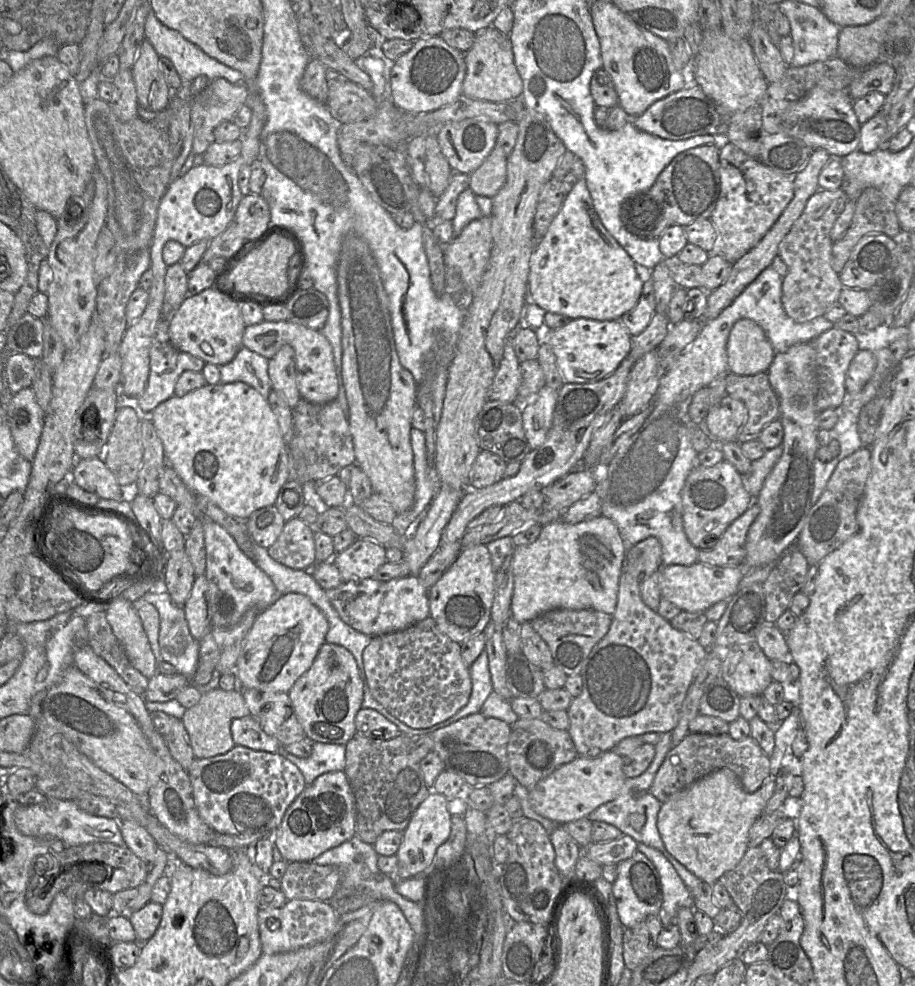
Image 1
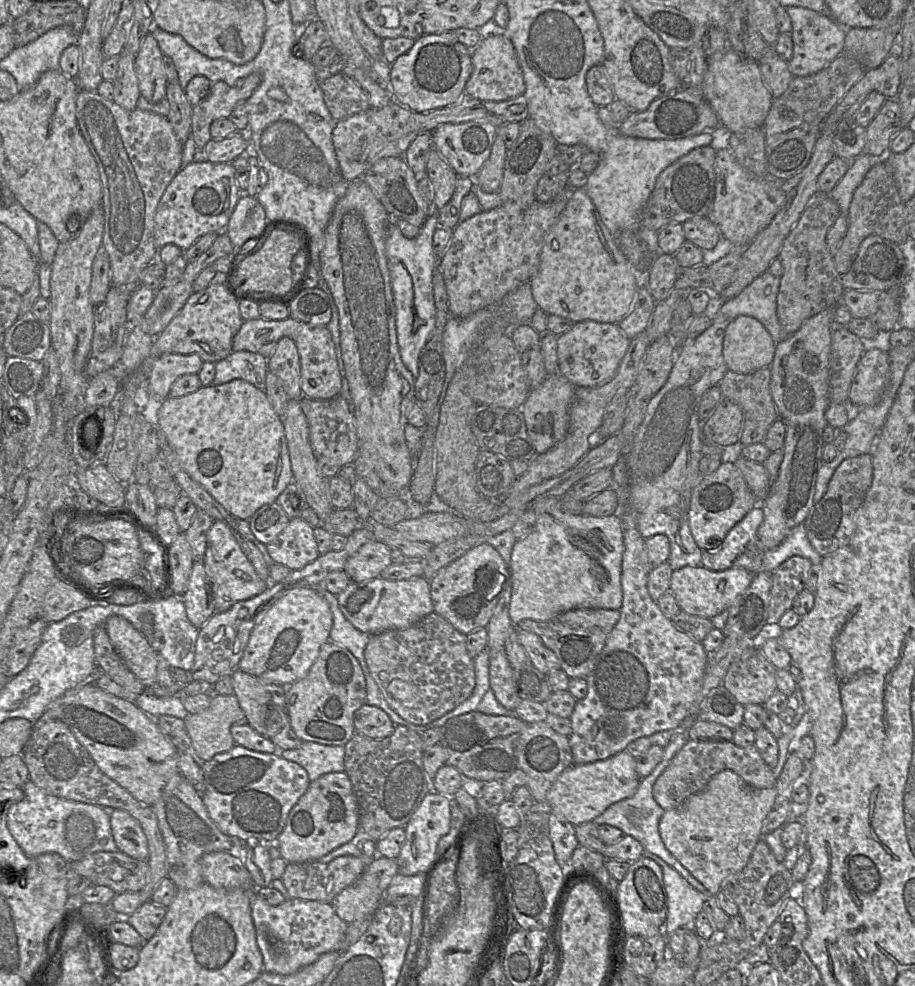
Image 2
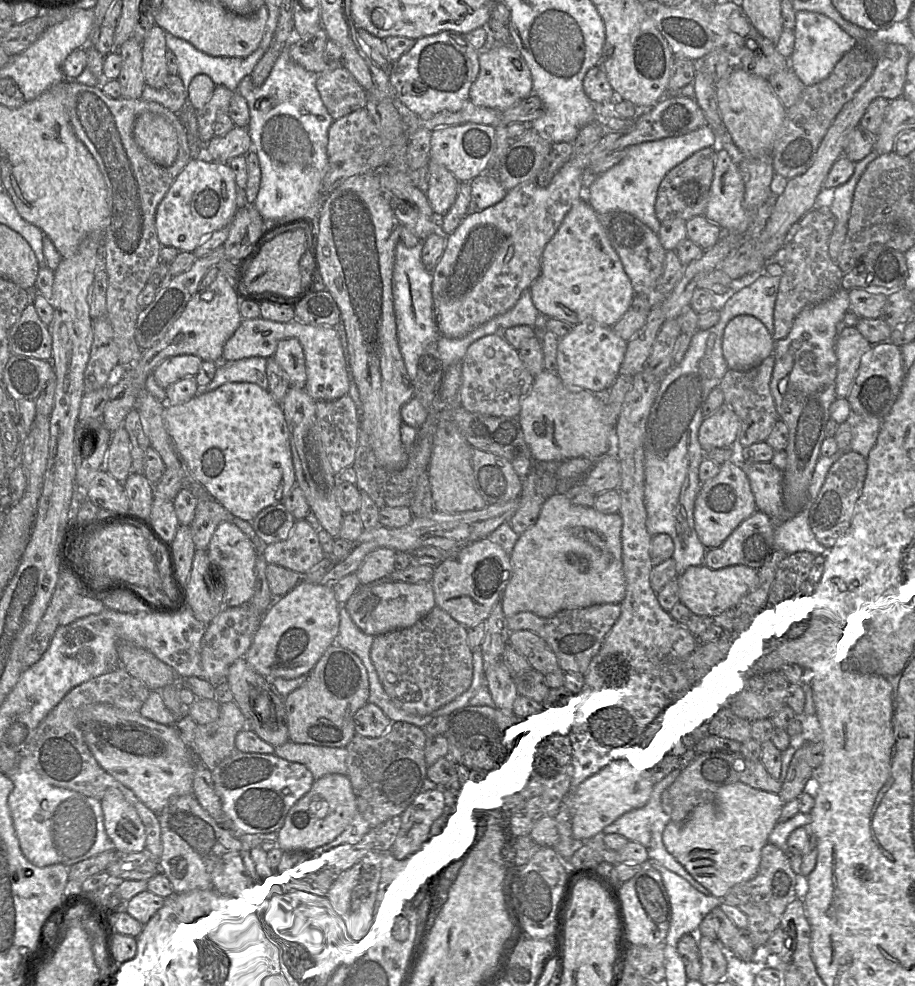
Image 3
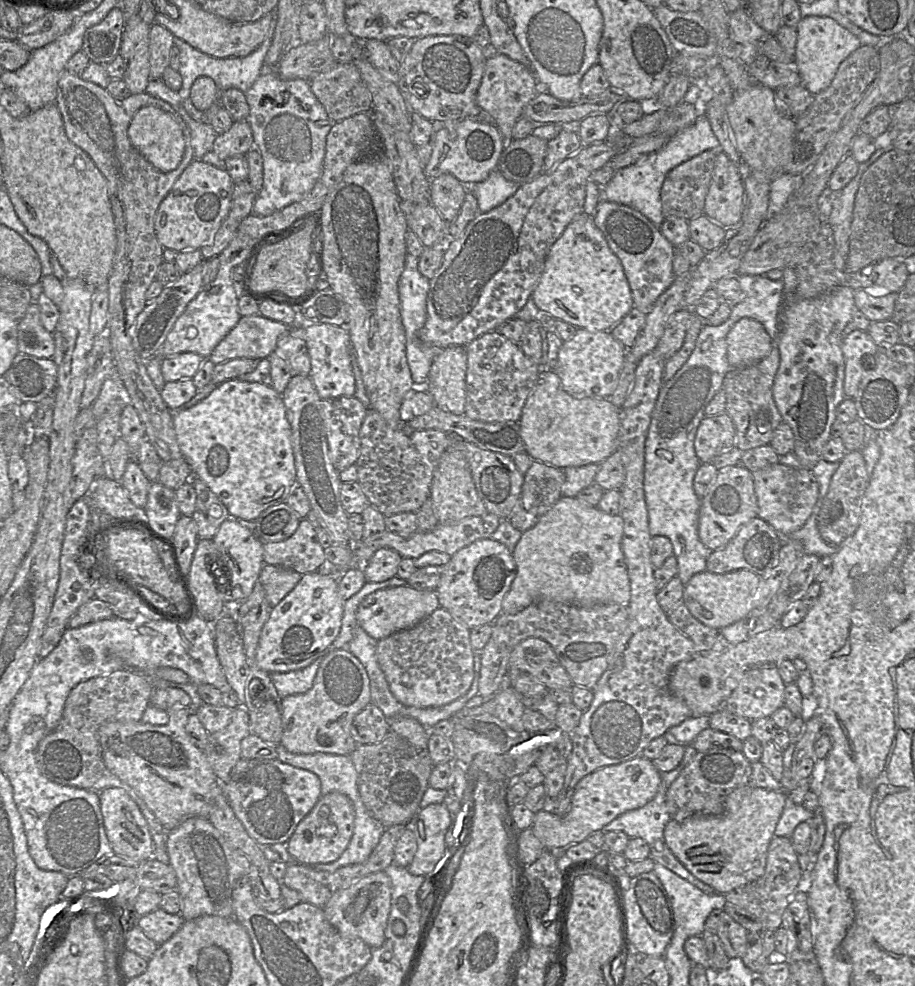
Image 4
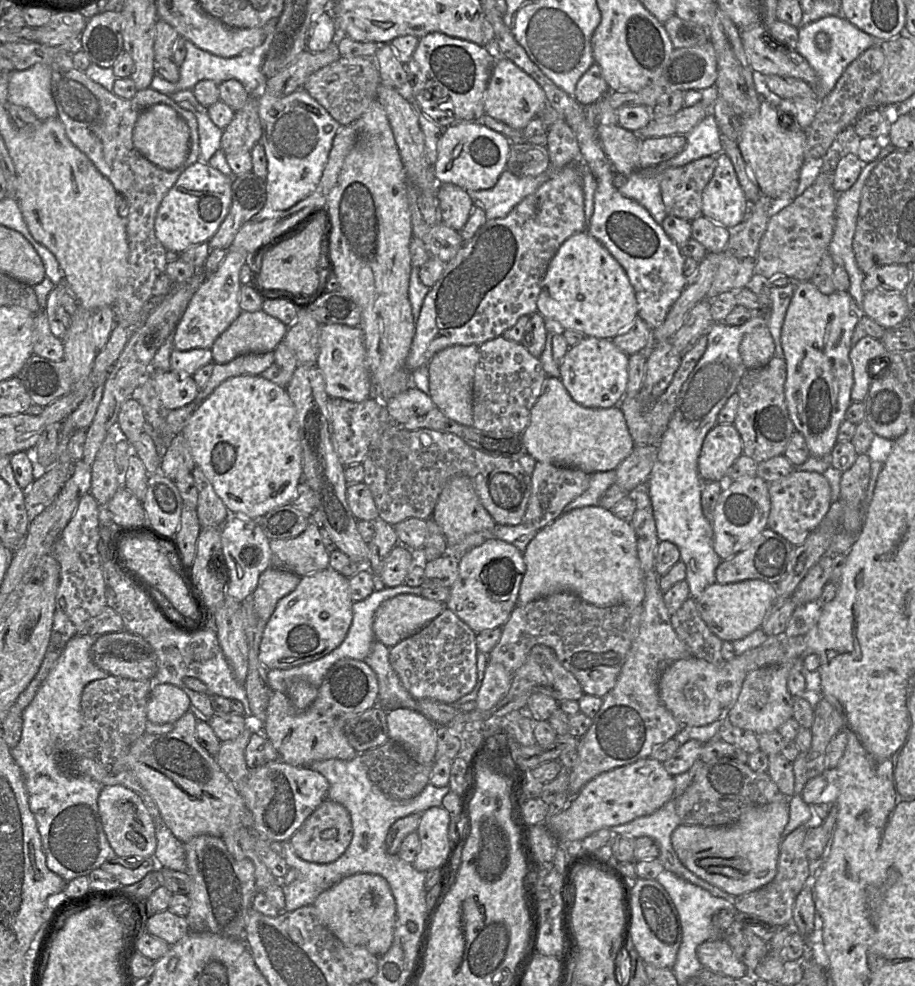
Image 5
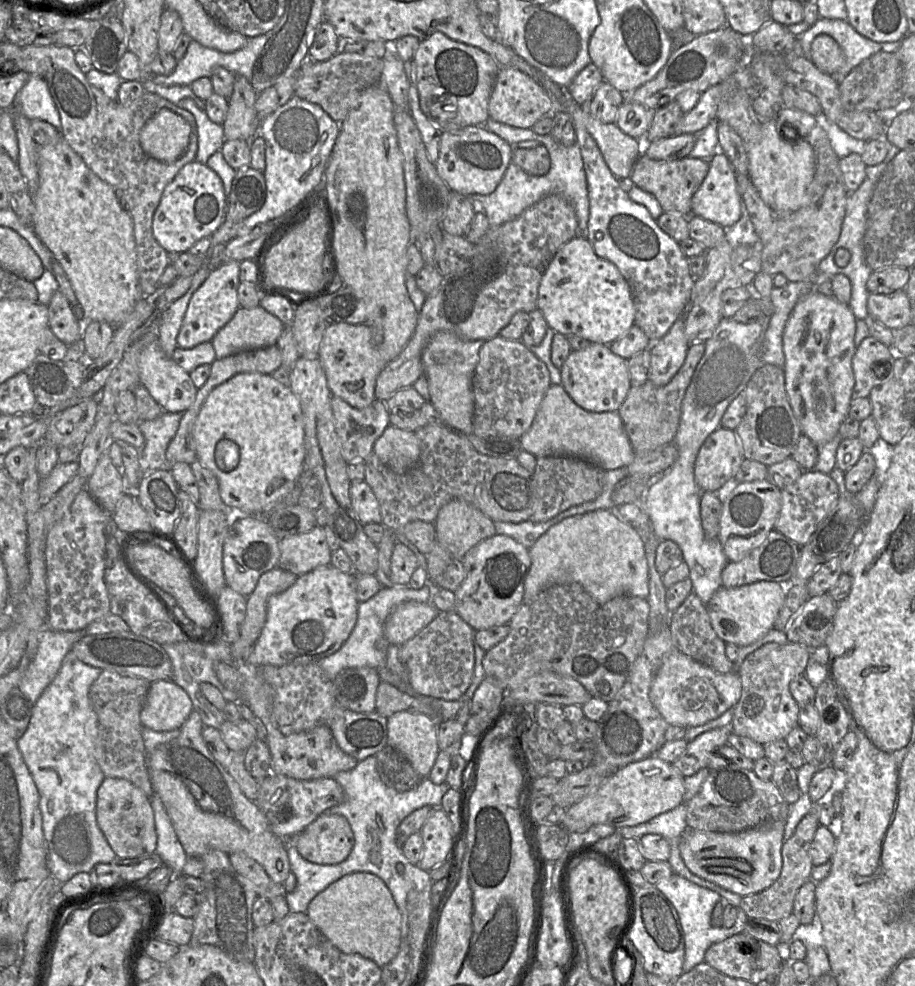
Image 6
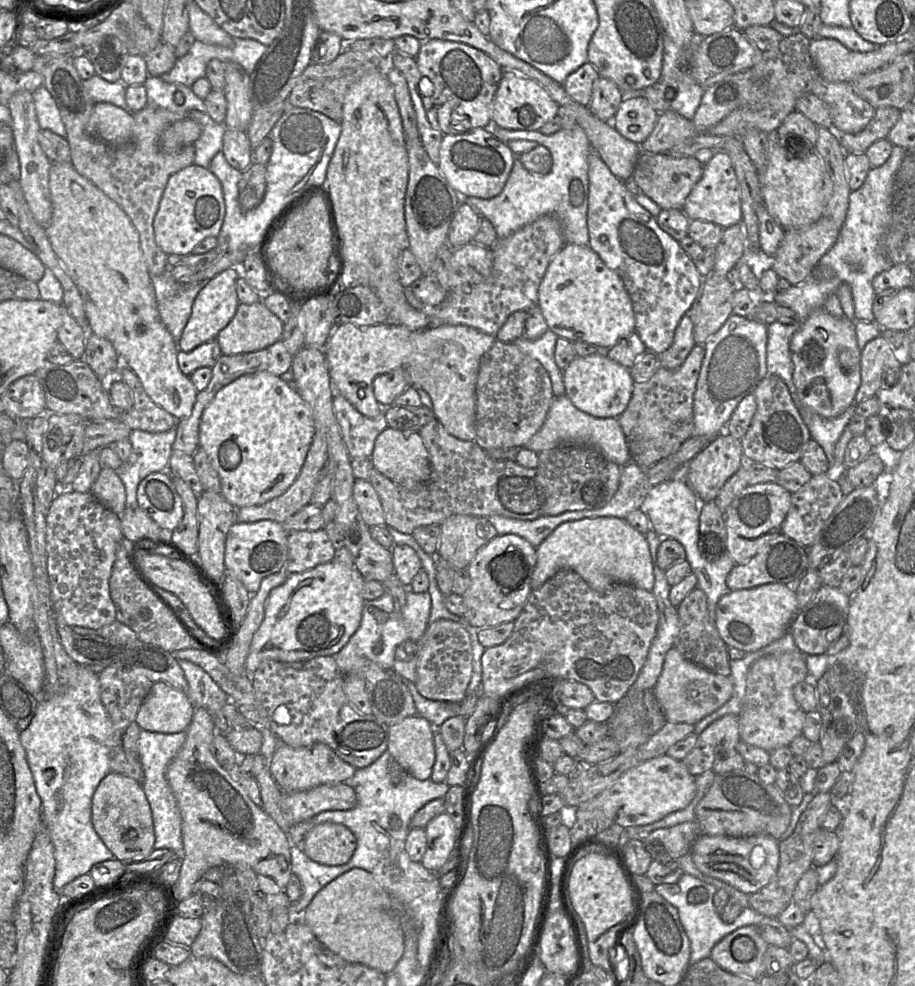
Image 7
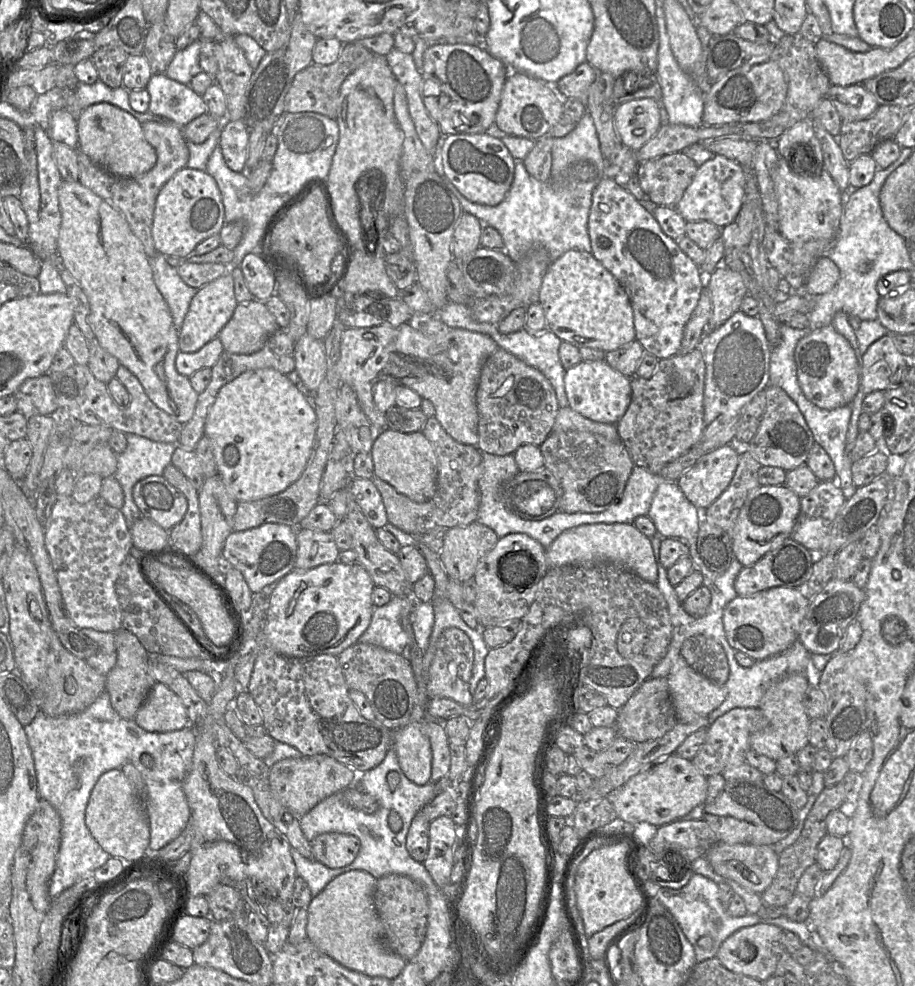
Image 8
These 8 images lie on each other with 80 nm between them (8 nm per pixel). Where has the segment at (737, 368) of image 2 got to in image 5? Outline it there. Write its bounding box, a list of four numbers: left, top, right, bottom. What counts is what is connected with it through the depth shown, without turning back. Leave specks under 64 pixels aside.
[739,326,775,369]

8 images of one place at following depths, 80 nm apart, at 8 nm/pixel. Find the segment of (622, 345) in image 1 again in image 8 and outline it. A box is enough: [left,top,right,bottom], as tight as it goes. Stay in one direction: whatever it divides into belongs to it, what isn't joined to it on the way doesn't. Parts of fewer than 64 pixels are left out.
[564,360,631,424]

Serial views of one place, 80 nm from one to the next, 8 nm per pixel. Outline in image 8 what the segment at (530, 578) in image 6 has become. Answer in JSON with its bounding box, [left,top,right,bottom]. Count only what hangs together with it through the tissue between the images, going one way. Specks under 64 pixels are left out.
[545,523,658,584]

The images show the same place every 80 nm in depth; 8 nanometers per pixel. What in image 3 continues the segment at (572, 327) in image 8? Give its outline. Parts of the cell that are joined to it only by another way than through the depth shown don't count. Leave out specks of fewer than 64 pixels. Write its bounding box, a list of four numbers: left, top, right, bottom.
[530,192,635,327]

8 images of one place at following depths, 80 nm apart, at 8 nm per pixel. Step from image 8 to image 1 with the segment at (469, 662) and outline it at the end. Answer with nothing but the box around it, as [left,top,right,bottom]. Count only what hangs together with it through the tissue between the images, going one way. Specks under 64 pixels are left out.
[362,616,472,728]

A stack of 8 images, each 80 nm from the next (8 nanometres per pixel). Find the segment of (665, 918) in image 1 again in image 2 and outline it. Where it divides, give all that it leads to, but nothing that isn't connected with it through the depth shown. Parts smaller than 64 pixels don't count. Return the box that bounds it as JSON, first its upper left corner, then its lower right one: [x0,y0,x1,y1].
[642,849,711,936]

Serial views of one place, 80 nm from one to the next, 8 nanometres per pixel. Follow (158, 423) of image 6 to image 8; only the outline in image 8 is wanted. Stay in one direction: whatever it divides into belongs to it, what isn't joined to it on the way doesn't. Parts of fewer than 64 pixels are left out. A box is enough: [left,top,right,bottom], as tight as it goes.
[114,433,177,530]

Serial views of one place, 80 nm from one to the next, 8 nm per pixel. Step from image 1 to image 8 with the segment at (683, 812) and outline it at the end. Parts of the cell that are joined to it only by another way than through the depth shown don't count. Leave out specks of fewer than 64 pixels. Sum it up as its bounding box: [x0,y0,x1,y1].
[705,842,779,895]

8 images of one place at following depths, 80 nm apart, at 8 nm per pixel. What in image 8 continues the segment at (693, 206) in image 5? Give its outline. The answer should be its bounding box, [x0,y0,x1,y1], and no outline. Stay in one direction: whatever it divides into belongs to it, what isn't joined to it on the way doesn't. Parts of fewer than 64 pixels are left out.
[635,152,697,207]

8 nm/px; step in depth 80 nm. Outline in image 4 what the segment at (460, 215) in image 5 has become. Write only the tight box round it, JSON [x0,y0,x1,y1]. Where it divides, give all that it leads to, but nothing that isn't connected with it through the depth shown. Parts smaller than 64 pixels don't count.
[430,173,465,223]

